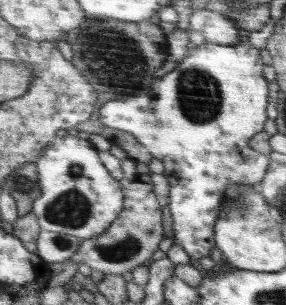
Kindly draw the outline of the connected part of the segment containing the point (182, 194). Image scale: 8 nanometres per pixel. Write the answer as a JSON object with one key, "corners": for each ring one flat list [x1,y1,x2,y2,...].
{"corners":[[247,38,239,44,219,45,211,42,192,46,189,55,179,61,179,65,157,78,149,91,115,99,104,103,99,109,103,125,115,128,133,137,152,155,163,163,163,175,169,185,169,205,172,215,172,240,179,245,190,259,203,259,211,255,215,247,213,235,222,215,222,205,226,201,226,191,231,185,253,185,258,187,269,169,269,156,249,147,247,141,256,133,263,131,267,121,265,109,269,105,267,79,263,77,263,61,259,51]]}

